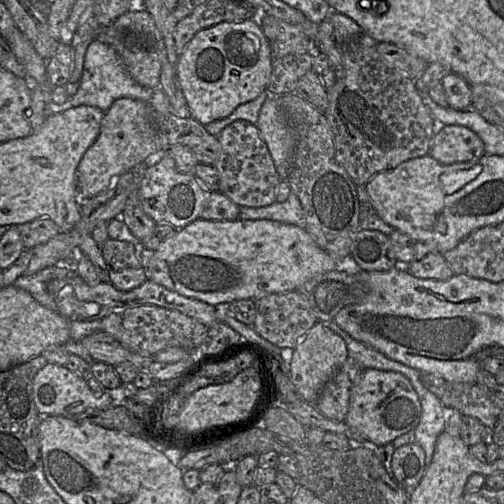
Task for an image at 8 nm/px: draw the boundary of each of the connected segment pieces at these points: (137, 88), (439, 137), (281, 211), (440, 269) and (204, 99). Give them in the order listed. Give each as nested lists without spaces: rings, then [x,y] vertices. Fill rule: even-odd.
[[[94,39],[85,53],[83,73],[77,92],[62,105],[51,102],[49,114],[81,105],[96,107],[106,112],[119,98],[138,99],[148,103],[153,93],[154,89],[142,86],[133,80],[114,48]]]
[[[438,126],[429,155],[443,165],[468,162],[485,153],[483,141],[467,127]]]
[[[290,193],[283,203],[274,202],[264,207],[240,207],[239,219],[242,220],[272,220],[284,224],[306,228],[306,217],[299,198]]]
[[[420,241],[415,243],[415,258],[408,272],[416,278],[434,280],[448,280],[454,275],[443,255]]]
[[[257,18],[221,22],[200,30],[177,61],[177,80],[190,117],[204,126],[228,117],[239,105],[266,91],[272,66],[270,45]]]

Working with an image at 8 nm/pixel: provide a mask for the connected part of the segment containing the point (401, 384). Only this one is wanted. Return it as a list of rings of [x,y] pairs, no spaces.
[[[366,369],[351,390],[345,423],[350,428],[350,436],[352,434],[360,435],[363,440],[361,444],[382,447],[395,438],[414,430],[419,423],[420,415],[421,404],[418,395],[403,374],[394,371]]]

